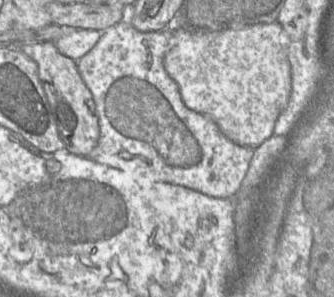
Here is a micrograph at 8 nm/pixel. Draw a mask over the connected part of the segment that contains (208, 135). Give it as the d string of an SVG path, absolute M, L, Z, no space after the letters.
M124 19L101 32L102 34L97 44L87 54L76 61L80 76L92 93L99 120L98 143L88 157L94 162L118 169L136 178L179 185L218 199L232 199L234 200L235 207L235 196L248 171L255 148L249 148L234 143L220 131L211 118L194 112L185 106L180 95L178 84L168 75L163 64L164 56L172 44L173 32L169 29L141 32L134 28L127 19Z

